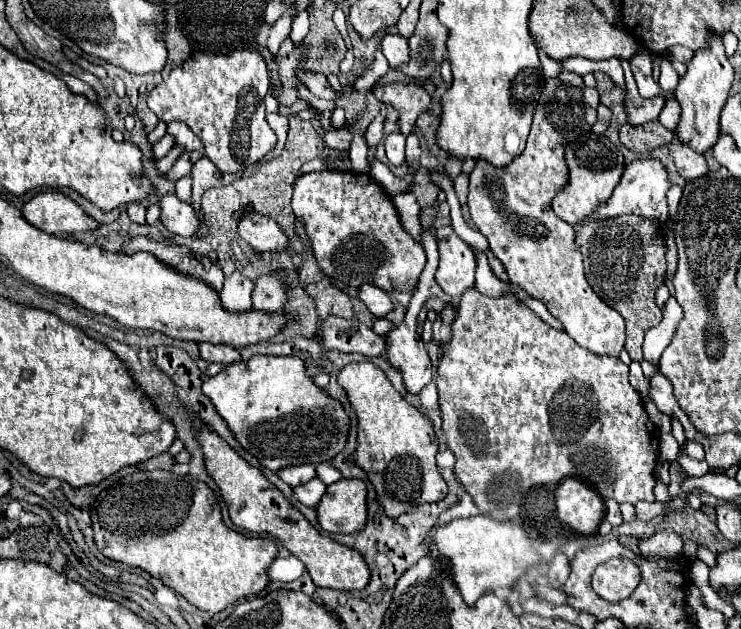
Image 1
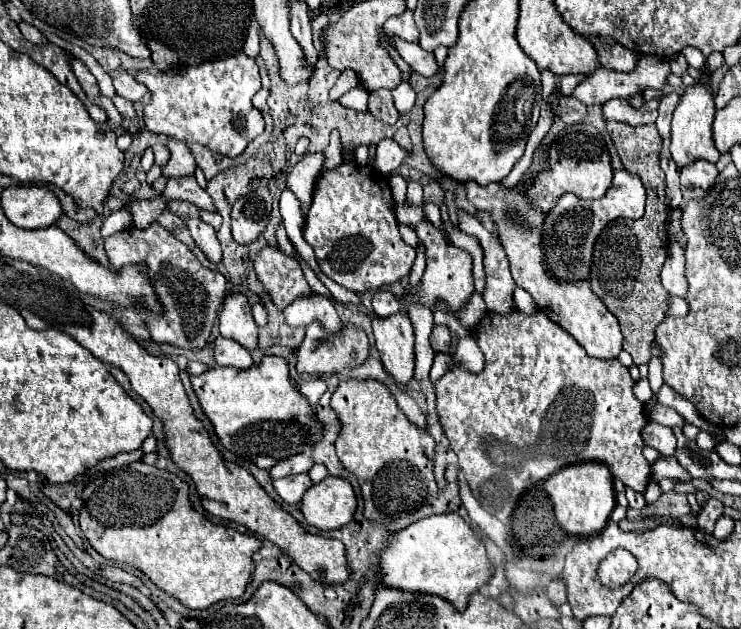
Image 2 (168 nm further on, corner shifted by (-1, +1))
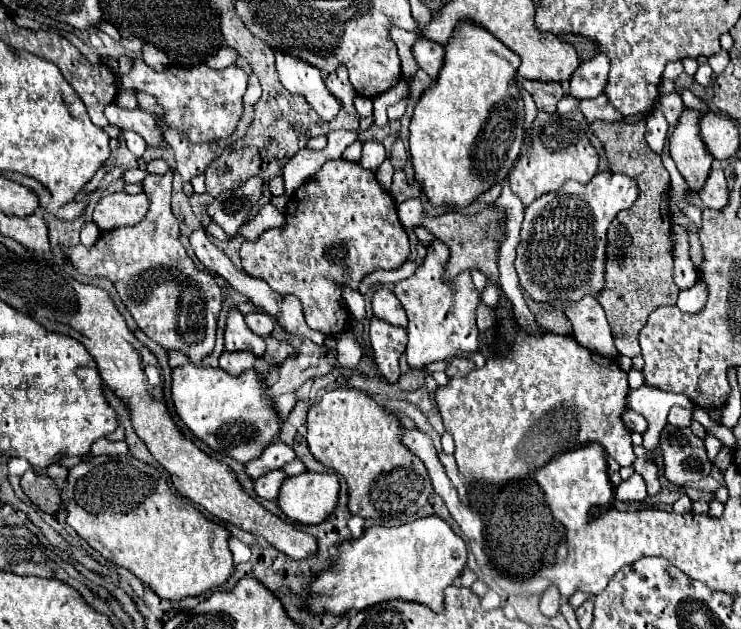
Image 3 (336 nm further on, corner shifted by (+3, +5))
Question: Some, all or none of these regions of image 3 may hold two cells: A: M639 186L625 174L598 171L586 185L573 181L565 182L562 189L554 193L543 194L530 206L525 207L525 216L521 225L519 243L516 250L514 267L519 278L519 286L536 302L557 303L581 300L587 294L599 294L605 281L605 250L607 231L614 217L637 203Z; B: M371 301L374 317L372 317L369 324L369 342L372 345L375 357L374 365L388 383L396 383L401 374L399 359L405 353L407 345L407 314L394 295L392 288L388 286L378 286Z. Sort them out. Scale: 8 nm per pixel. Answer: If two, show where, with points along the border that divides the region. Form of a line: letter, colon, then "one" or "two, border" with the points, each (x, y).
A: one
B: two, border (374, 317), (376, 316), (406, 329)

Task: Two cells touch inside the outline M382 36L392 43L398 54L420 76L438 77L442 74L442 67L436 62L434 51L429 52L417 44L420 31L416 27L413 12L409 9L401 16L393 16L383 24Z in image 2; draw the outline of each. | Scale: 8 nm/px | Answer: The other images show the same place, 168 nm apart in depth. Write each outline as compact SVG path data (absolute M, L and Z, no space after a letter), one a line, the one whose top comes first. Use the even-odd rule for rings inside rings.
M406 9L401 16L393 16L388 19L383 24L381 33L389 43L392 43L393 37L398 37L402 41L411 43L417 43L420 38L420 31L416 27L413 12L409 9Z
M398 37L392 38L392 45L413 72L425 78L438 77L442 74L442 67L436 62L434 51L426 51L419 44L405 42Z

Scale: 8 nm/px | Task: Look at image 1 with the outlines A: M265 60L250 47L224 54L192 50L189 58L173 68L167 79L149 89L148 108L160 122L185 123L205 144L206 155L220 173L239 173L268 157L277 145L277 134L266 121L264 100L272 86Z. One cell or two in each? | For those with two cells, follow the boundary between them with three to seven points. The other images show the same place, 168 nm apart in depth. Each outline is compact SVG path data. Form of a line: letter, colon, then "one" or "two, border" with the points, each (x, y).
A: one

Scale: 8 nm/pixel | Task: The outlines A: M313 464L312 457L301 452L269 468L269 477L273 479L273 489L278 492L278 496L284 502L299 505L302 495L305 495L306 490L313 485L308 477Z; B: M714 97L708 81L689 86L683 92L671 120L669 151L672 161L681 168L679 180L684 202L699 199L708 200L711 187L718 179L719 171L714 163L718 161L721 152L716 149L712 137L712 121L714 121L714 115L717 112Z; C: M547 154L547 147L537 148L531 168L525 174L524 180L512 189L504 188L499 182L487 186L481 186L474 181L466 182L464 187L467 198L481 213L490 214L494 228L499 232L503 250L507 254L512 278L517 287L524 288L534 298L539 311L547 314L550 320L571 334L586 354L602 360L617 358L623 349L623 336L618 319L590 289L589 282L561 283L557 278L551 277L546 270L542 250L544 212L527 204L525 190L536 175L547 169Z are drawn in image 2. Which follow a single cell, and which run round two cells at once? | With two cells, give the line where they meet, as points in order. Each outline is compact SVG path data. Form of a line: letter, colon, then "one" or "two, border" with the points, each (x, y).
A: two, border (307, 473), (295, 473), (273, 479)
B: two, border (713, 163), (706, 159), (696, 159), (681, 168)
C: one

